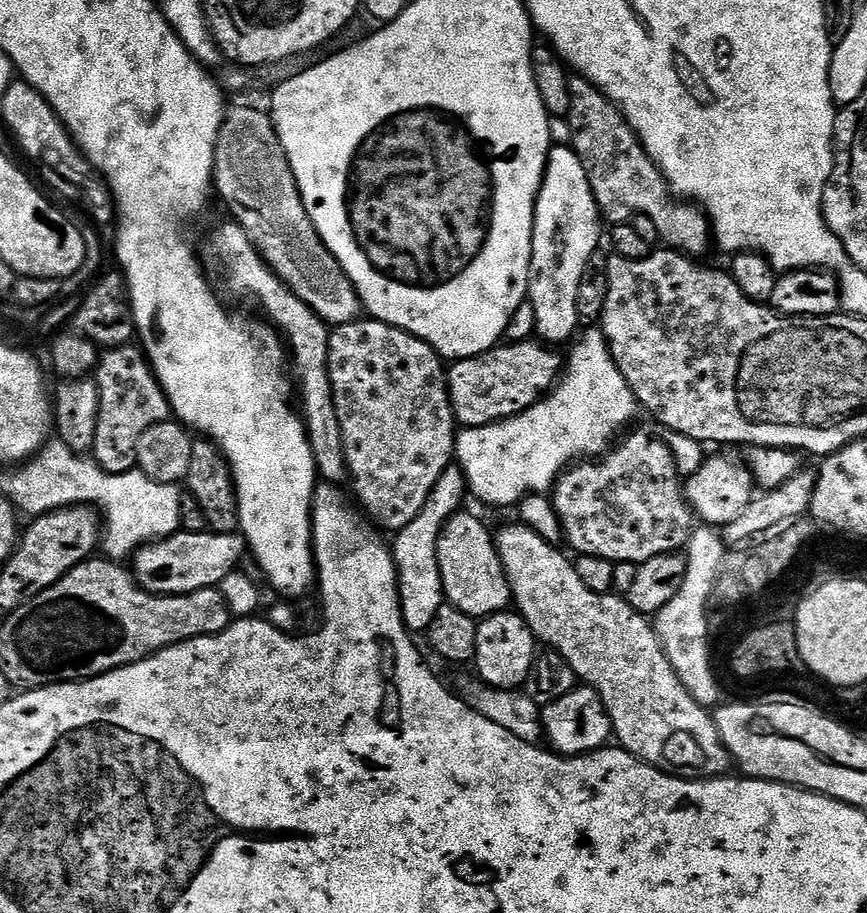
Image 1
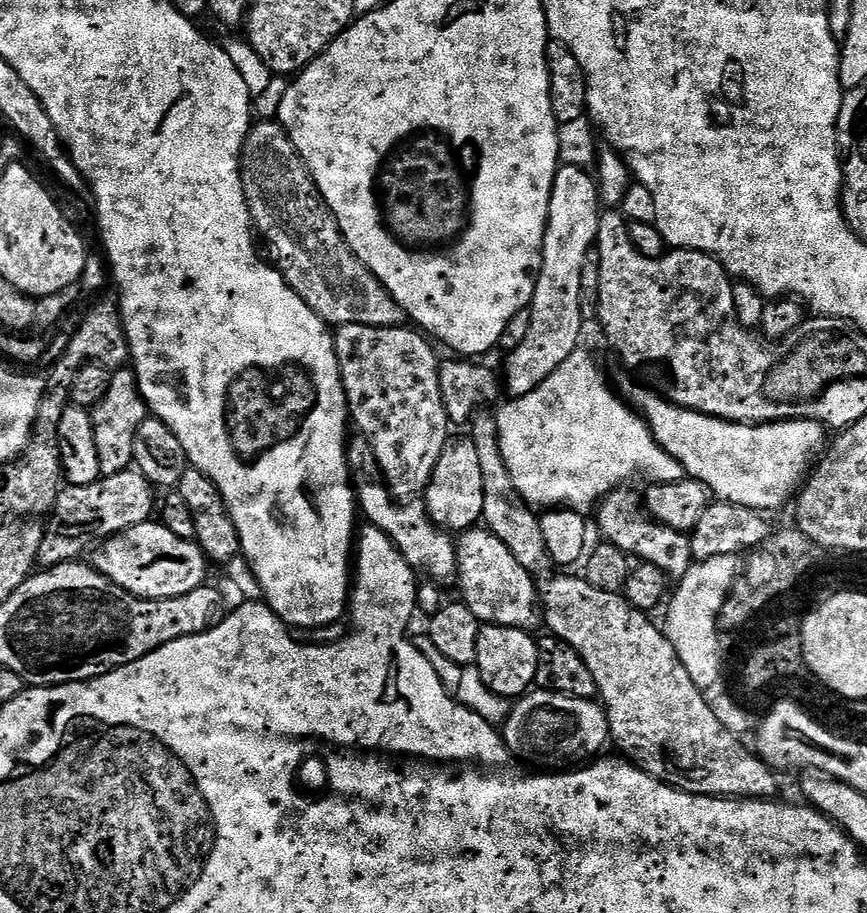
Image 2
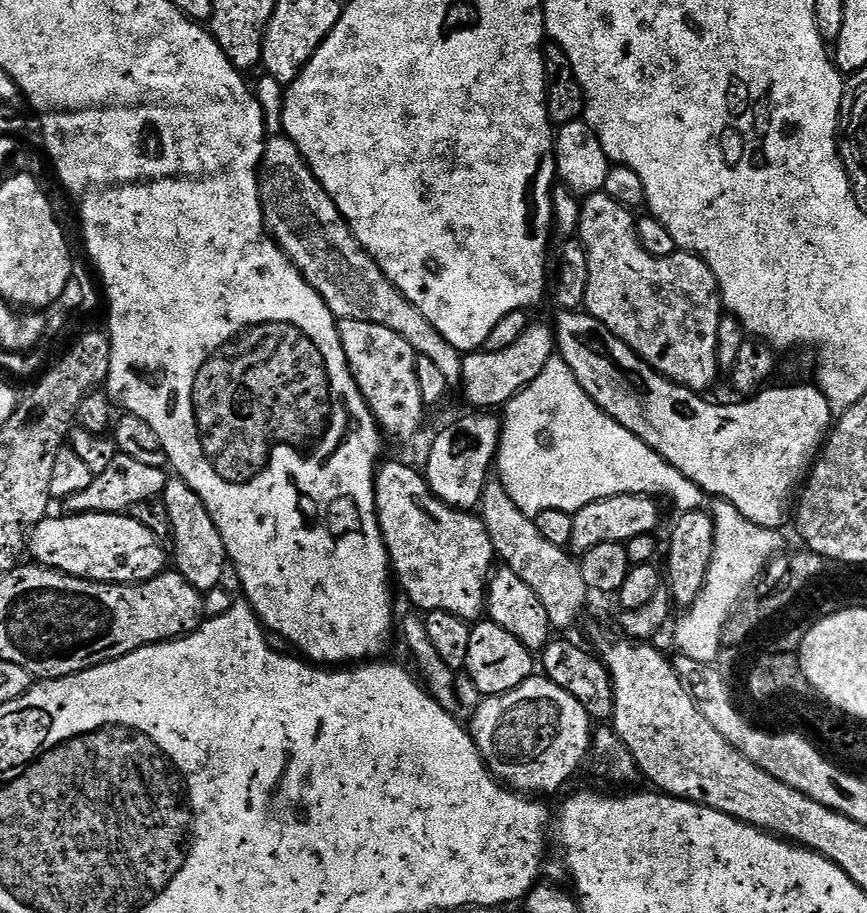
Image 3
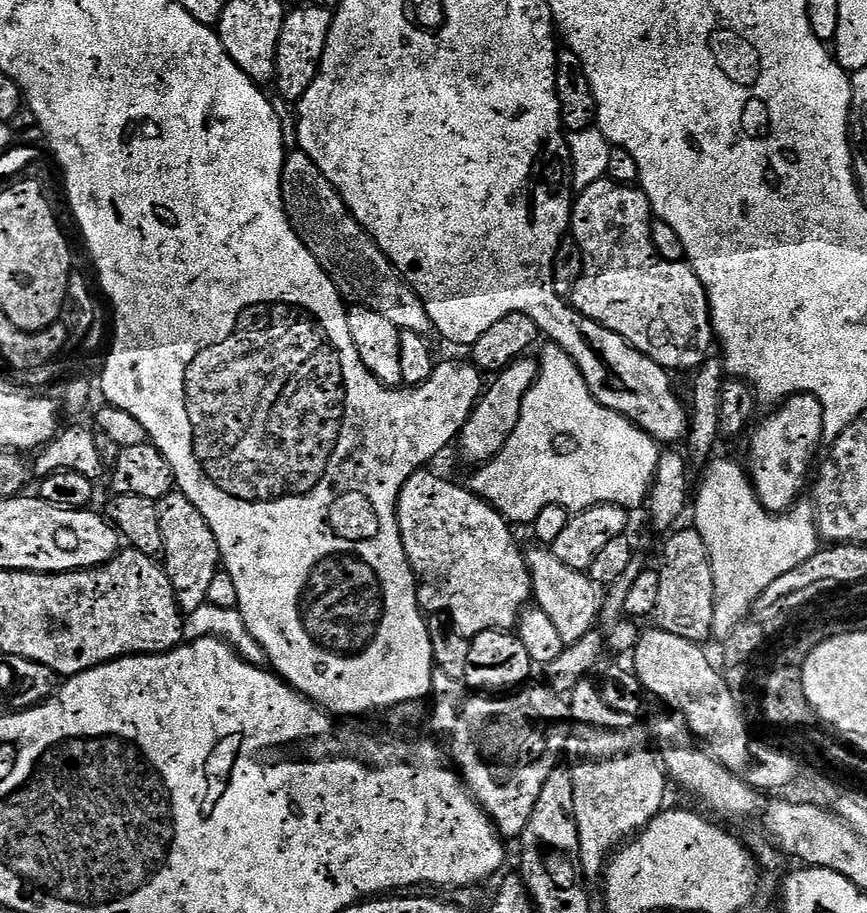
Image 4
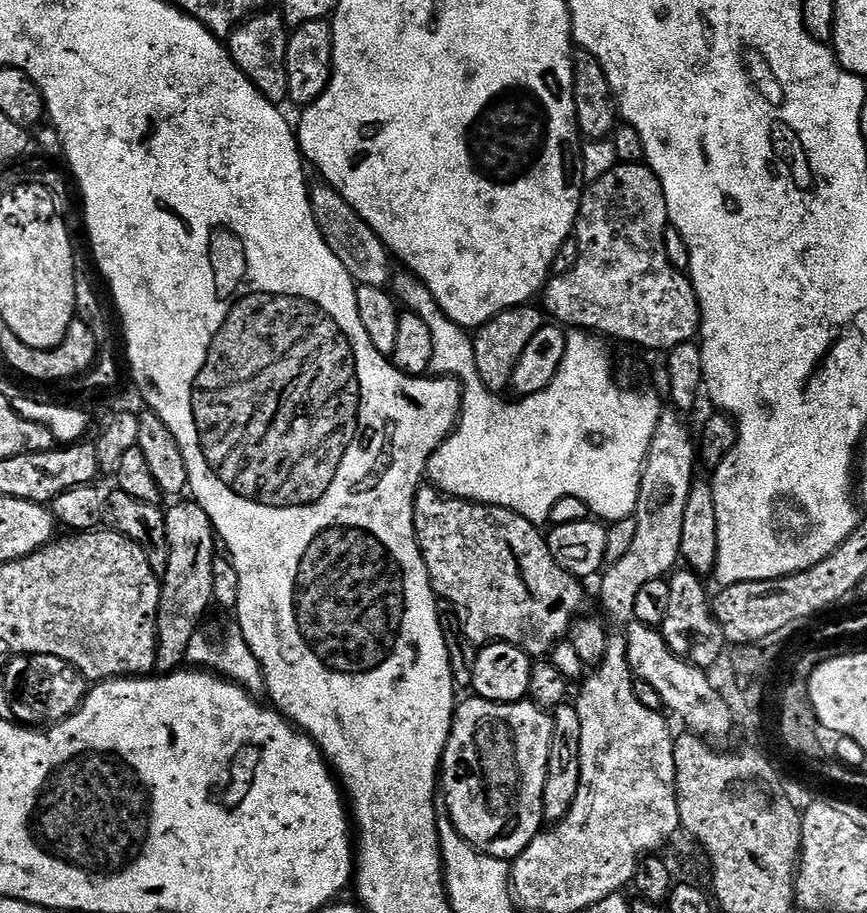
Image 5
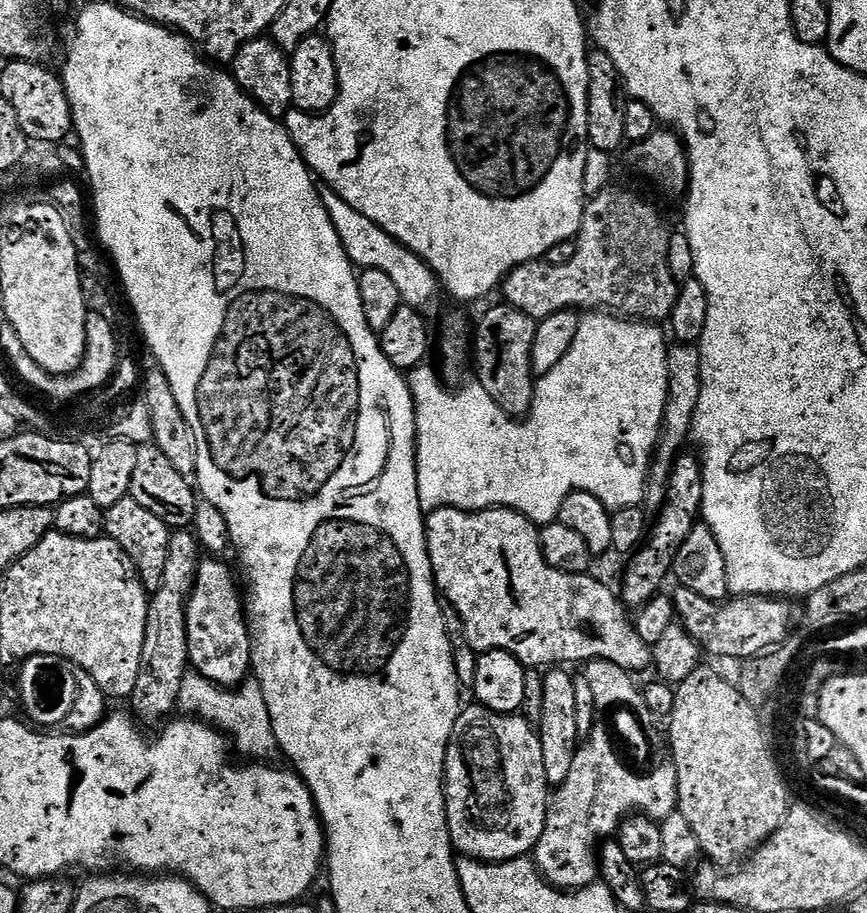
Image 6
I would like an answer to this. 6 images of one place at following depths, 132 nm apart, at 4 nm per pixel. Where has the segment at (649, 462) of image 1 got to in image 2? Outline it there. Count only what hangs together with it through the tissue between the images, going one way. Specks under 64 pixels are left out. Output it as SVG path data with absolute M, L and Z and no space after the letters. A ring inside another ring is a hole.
M615 490L599 501L596 512L596 524L607 543L618 546L623 552L636 555L643 563L658 566L673 581L680 581L693 567L692 541L689 533L679 532L665 524L659 524L647 512L642 510L642 500L639 495L628 490Z

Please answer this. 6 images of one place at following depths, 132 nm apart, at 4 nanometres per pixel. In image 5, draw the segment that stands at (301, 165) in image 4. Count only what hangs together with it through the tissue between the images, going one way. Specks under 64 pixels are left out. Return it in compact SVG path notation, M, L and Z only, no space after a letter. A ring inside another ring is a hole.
M327 182L319 183L313 183L310 188L312 209L330 250L334 250L338 262L342 262L342 266L346 266L346 270L357 285L385 287L389 283L388 260L390 261L390 253L388 249L378 238L376 231L348 205L346 198L342 198L342 194L337 188Z

